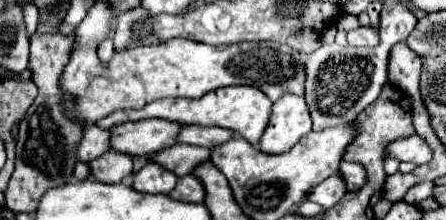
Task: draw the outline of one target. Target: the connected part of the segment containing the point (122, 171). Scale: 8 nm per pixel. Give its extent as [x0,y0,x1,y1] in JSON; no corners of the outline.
[90,151,132,183]

